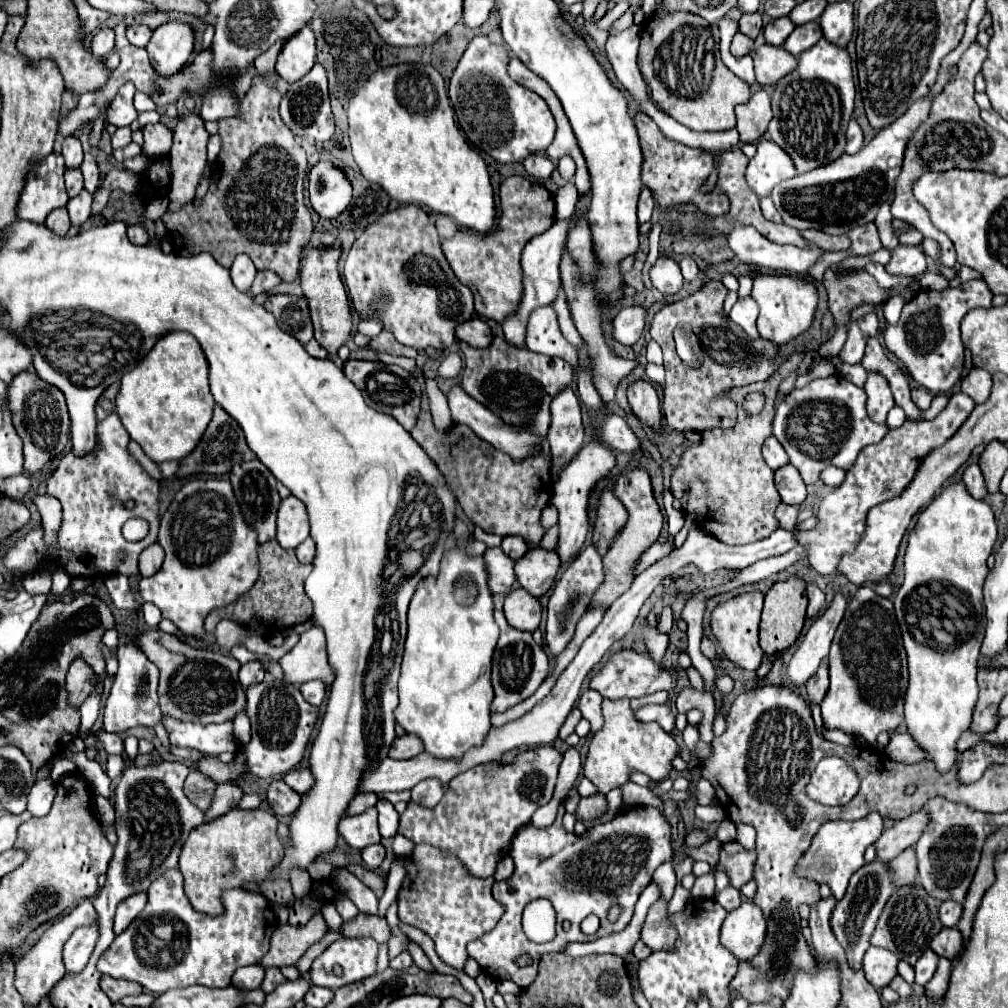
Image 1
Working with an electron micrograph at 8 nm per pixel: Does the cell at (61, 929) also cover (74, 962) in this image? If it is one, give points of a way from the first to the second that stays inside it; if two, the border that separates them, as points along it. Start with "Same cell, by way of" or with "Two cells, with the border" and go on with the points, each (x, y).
Two cells, with the border (65, 973), (62, 959), (64, 944), (78, 928), (90, 927), (93, 926), (93, 923), (98, 922)

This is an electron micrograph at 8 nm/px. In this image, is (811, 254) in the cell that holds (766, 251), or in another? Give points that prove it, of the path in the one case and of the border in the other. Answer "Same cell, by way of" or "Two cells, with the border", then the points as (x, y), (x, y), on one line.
Same cell, by way of (804, 260)

